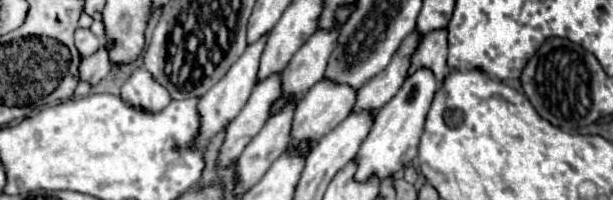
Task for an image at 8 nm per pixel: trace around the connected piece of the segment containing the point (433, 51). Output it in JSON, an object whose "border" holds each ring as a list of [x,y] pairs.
{"border":[[[446,30],[430,32],[414,52],[414,58],[408,68],[408,76],[414,74],[414,70],[426,68],[434,74],[436,80],[444,80],[448,68],[446,68],[446,56],[448,56],[448,42],[446,42]]]}

